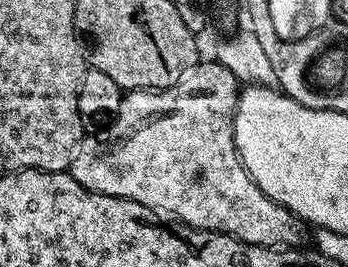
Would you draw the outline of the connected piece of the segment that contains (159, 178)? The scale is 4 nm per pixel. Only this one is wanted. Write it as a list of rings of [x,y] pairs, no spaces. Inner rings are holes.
[[[199,60],[175,86],[170,86],[166,90],[131,90],[123,97],[118,113],[114,115],[109,123],[110,135],[106,138],[106,143],[98,150],[98,138],[94,134],[87,133],[82,141],[78,143],[78,149],[74,151],[74,159],[70,162],[68,173],[76,181],[94,194],[107,194],[113,198],[127,198],[133,202],[139,202],[147,206],[149,210],[161,212],[163,215],[171,214],[171,219],[187,226],[195,226],[198,230],[211,230],[217,234],[227,234],[233,238],[239,238],[241,242],[247,242],[253,246],[276,246],[279,248],[294,248],[299,245],[302,238],[303,223],[288,208],[281,206],[279,202],[274,202],[262,191],[259,186],[250,179],[250,173],[242,166],[242,161],[238,155],[238,149],[234,143],[234,109],[238,107],[238,96],[240,93],[240,83],[234,78],[232,72],[215,60]]]

